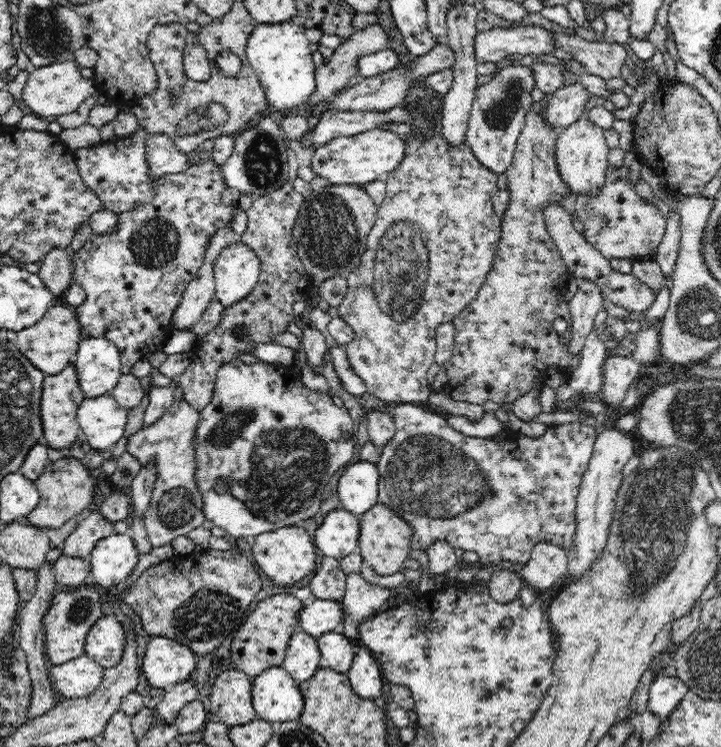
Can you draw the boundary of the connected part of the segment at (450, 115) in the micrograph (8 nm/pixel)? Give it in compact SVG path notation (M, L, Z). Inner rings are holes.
M458 4L450 6L447 14L447 36L446 44L454 52L454 78L453 82L447 86L443 94L442 106L442 130L441 137L451 146L458 148L466 142L466 132L468 132L468 118L471 106L478 88L478 64L474 40L478 31L476 30L476 18L479 10L473 4Z

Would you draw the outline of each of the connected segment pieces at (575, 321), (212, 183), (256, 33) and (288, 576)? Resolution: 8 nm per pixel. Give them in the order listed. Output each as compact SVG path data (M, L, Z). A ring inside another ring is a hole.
M578 278L572 284L576 284L576 292L569 299L570 321L568 332L568 345L574 353L582 352L587 342L588 335L594 330L594 318L604 306L604 293L596 282Z
M208 161L203 164L192 165L186 172L166 174L158 177L154 182L157 186L158 195L156 199L144 206L137 206L136 209L130 210L130 212L122 212L118 214L118 232L114 234L93 234L83 248L77 253L70 253L73 263L73 284L80 285L84 291L86 291L86 302L82 306L76 308L76 316L79 323L83 326L83 333L88 335L102 335L110 339L110 341L116 344L118 351L120 351L120 358L122 363L122 372L130 373L132 366L138 361L144 360L144 356L152 354L152 352L160 351L163 348L164 341L167 339L168 328L171 328L172 318L174 318L174 312L178 310L178 304L182 300L184 291L186 290L187 284L198 274L200 265L202 264L205 250L207 249L206 244L208 240L222 228L230 226L232 222L232 216L234 212L238 210L237 205L239 204L238 192L231 188L226 188L222 173L221 165L216 164L214 161Z
M292 19L279 23L258 23L247 40L247 60L260 79L269 104L278 110L306 112L303 102L315 87L316 67L312 54L310 40L306 38L306 27Z
M301 524L284 526L274 532L260 534L248 541L245 544L245 549L253 554L258 566L281 586L290 587L296 582L300 582L316 568L317 546L315 542L312 542L308 530L305 530Z

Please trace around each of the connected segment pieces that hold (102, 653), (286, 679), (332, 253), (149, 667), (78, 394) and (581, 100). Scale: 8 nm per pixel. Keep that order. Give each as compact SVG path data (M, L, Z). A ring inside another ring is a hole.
M104 614L86 635L85 654L104 668L116 666L122 660L128 644L124 626L115 615Z
M271 667L253 678L252 703L259 718L268 722L299 721L304 695L300 684L284 668Z
M331 185L312 190L305 196L300 218L293 228L293 236L297 253L313 285L319 286L334 276L346 277L358 268L378 208L364 186Z
M162 636L151 637L143 657L142 673L152 688L167 689L188 680L199 656L187 646Z
M73 362L66 366L60 374L47 375L45 377L42 387L40 412L42 429L44 430L43 440L46 442L47 448L61 450L71 447L77 442L77 438L81 434L79 423L77 422L77 413L85 398L86 396L79 385Z
M582 81L562 86L546 97L544 117L548 125L560 130L586 116L586 108L592 94Z

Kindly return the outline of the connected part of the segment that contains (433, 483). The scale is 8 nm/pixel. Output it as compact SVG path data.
M405 403L398 406L392 412L392 417L397 427L397 432L394 438L386 446L383 446L383 452L377 465L381 475L378 484L378 502L386 504L386 506L398 513L400 517L406 519L411 526L415 527L412 549L421 548L426 550L432 542L446 540L454 548L463 548L465 551L475 550L478 552L480 556L479 565L486 567L502 561L509 561L512 564L518 562L525 564L531 556L531 550L538 542L554 542L556 545L560 545L562 549L566 549L566 552L574 544L574 532L576 532L575 508L579 486L589 466L594 443L597 441L597 432L592 426L580 421L556 426L550 428L542 438L538 439L527 438L526 436L519 436L510 432L506 441L498 443L489 439L462 435L454 431L448 425L446 419L440 418L438 414L430 411L426 412L421 408L420 404Z

